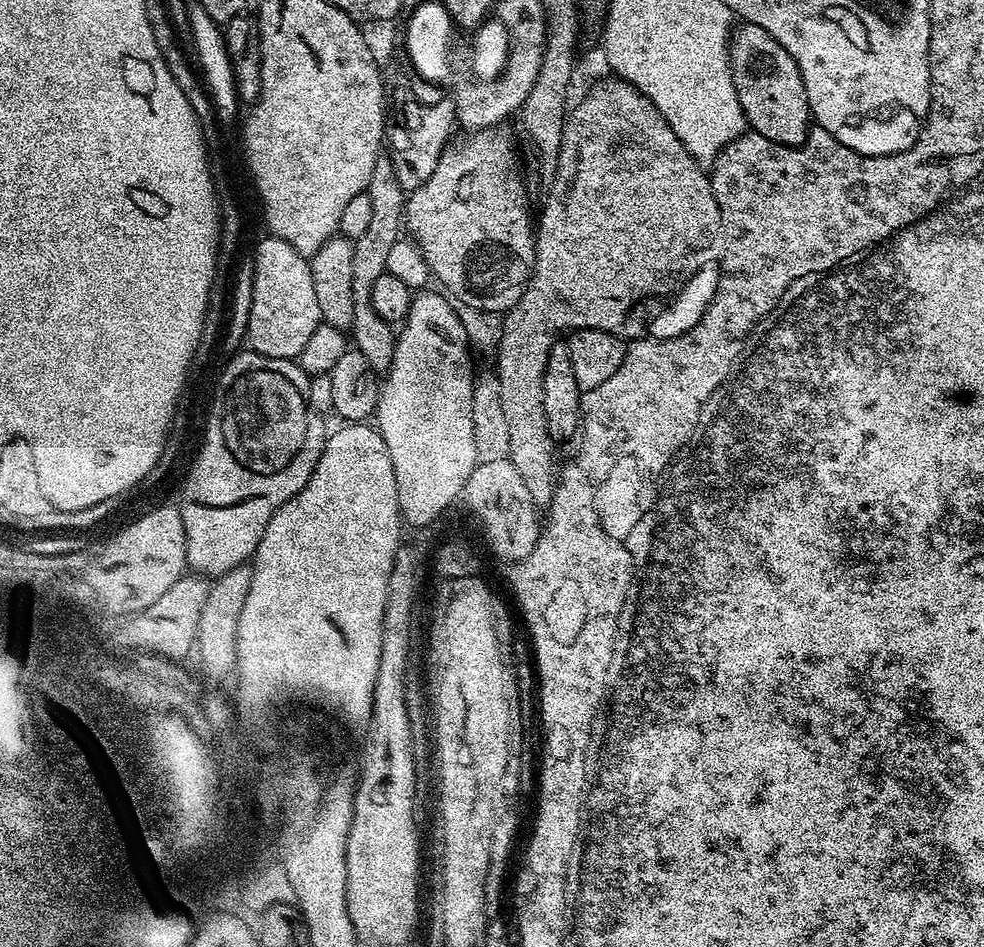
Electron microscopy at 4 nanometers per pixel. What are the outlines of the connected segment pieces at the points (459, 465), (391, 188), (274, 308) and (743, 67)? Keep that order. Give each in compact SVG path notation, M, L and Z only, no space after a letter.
M424 290L419 294L413 295L408 316L402 321L402 327L399 329L396 337L394 358L386 373L386 379L388 379L388 381L383 381L380 389L380 397L376 403L374 413L375 427L379 431L382 442L386 442L386 450L390 453L390 462L394 466L394 482L398 490L400 515L405 525L413 524L412 528L416 530L435 525L438 521L436 519L438 519L456 499L461 499L461 497L464 496L466 482L470 478L470 474L474 474L478 463L475 454L474 422L471 420L472 399L474 398L478 380L475 375L472 377L472 356L468 353L468 350L470 351L470 343L467 338L466 330L463 329L462 322L459 321L453 301L448 299L445 295L442 295L439 291L436 291L437 293L430 291L431 290Z
M381 158L374 166L374 174L370 174L368 197L371 203L370 226L366 226L366 234L354 241L354 314L357 321L373 319L372 291L374 282L385 275L387 254L393 249L402 236L402 225L405 223L404 206L406 194L398 186L398 178L394 178L394 166L391 160Z
M271 234L265 235L265 240L256 248L256 257L252 260L252 301L248 304L248 344L253 353L257 356L264 356L267 360L290 360L295 361L304 352L306 342L310 342L310 338L314 334L314 330L322 323L320 319L320 311L318 310L318 297L314 294L314 278L312 277L312 266L309 257L298 254L298 250L294 250L294 246L290 246L284 240L278 239L277 236Z
M741 23L730 33L728 61L747 127L762 134L762 138L770 138L770 142L785 144L787 148L799 148L804 144L812 112L808 109L806 86L794 58L790 58L762 26Z

